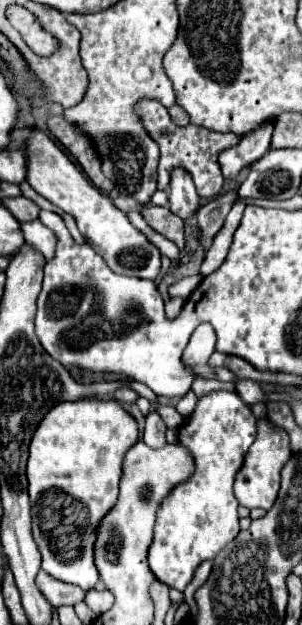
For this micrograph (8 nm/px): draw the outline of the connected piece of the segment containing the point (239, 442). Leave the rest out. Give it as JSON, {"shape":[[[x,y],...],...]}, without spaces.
{"shape":[[[227,391],[205,395],[187,423],[179,427],[179,441],[193,453],[195,473],[177,485],[163,499],[163,507],[159,507],[149,565],[161,583],[183,591],[191,583],[199,563],[215,559],[215,555],[237,537],[239,503],[233,495],[233,483],[255,435],[257,427],[251,409],[237,393]]]}

